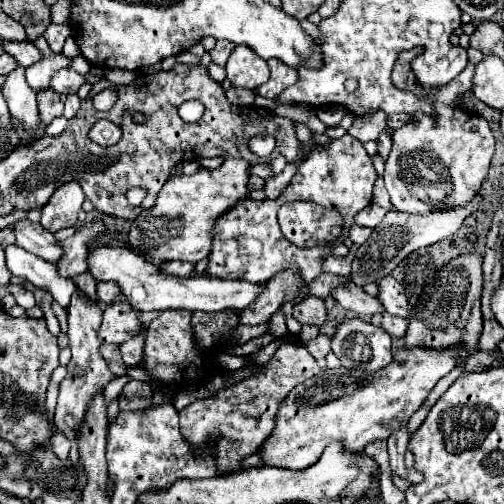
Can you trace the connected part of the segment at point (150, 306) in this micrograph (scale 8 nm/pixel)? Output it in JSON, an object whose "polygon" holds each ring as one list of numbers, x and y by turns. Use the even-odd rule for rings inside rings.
{"polygon":[[99,245,89,251,89,271,97,281,115,281,123,295,137,311,163,311,163,309,189,309,189,311,243,311,255,303,263,293,261,285,247,281,227,281,217,277,167,277,159,275,157,265,145,261,141,255,135,255,127,245,107,247]]}

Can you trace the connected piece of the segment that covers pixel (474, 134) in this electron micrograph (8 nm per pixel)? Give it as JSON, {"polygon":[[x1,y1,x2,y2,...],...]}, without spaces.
{"polygon":[[469,63,453,81,431,91,435,97,437,119,415,115,413,123,393,131,393,147,385,163,385,187,397,211,427,215,433,211,465,207,487,177,491,155,495,151,493,133,485,119,473,113,463,115,463,109,455,107,455,97,471,91,473,73,475,67]]}

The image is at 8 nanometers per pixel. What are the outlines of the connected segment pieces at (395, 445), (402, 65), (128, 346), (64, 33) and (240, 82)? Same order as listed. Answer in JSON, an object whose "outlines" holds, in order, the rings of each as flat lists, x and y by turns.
{"outlines":[[[407,425,399,427,397,431,393,431,387,439,387,451,389,451,389,459,391,459,391,471,397,473,399,477,411,481,411,483,421,483,424,480,423,475,419,471,409,471,405,469,405,463,403,463,403,455,407,451,407,445,409,445,409,429]],[[401,51,399,53,399,59,395,63,395,69,393,69,393,83,397,87,411,87,411,83,415,83,415,75,411,71,411,53,413,51]],[[137,335,135,339,129,339,127,343,119,345,123,361,127,367,137,367,143,361,143,335]],[[51,23,51,25,45,29,43,35,45,35,51,51,53,51,53,53,61,53,63,43,65,43,65,39,71,35,71,31,69,31,69,25,55,25,55,23]],[[237,45,231,51,231,57,225,65,227,69,227,79,231,81,233,87,243,87,243,89,257,89,269,79,269,67,267,61,255,55,251,47,247,45]]]}

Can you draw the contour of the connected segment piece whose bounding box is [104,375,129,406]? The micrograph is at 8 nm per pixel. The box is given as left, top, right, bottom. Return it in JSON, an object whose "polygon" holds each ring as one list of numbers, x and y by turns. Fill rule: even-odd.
{"polygon":[[123,375,121,377,115,377,113,381,109,382,109,385,107,385,104,391,104,400,107,406,119,397,123,387,128,381,128,376]]}

